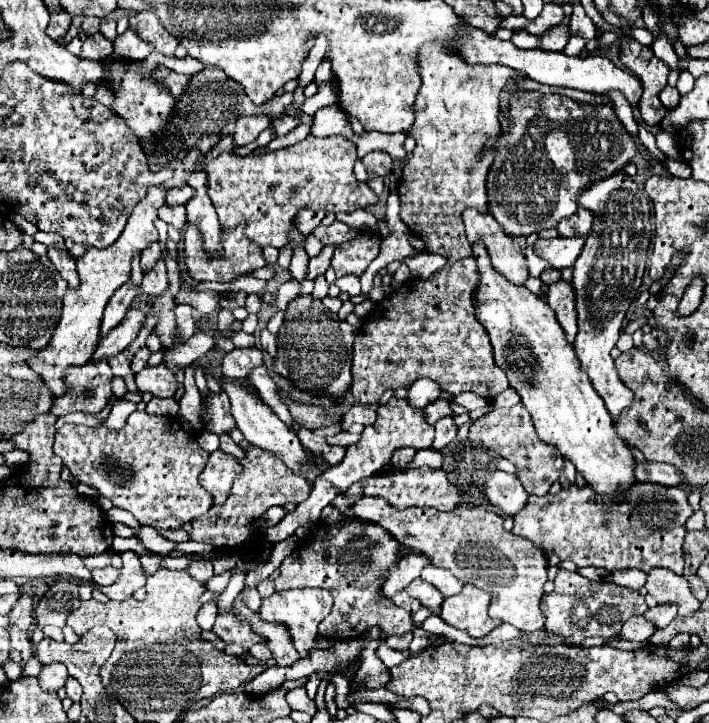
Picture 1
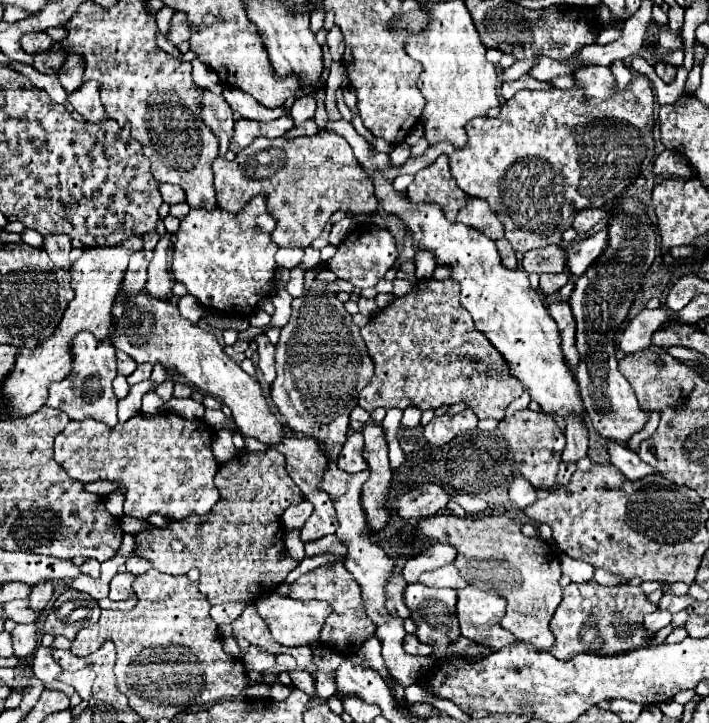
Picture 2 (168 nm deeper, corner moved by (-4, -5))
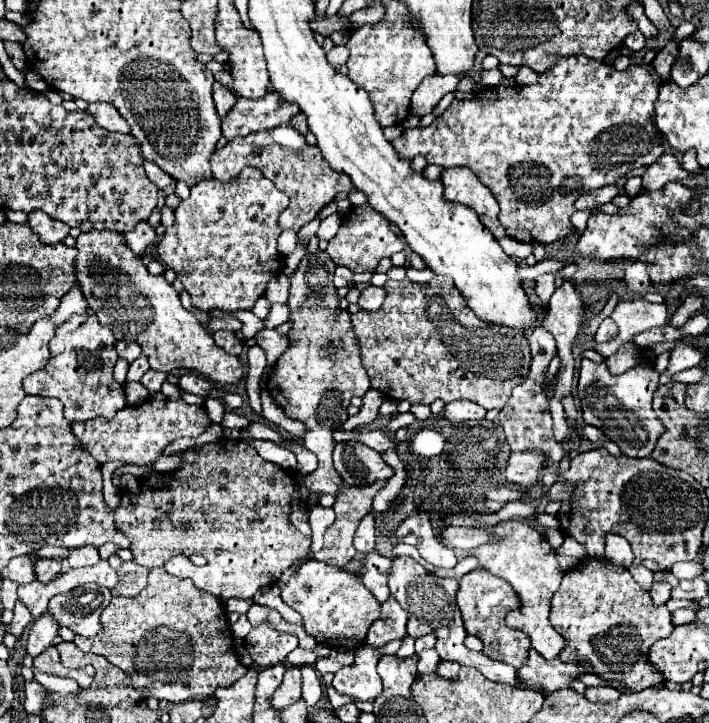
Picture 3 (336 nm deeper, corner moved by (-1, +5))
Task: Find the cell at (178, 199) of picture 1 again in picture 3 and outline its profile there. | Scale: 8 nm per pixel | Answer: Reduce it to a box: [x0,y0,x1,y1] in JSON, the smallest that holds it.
[145,160,173,190]

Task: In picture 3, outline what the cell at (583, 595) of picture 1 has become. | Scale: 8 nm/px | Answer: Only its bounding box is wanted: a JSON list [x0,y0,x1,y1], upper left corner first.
[551,560,673,690]

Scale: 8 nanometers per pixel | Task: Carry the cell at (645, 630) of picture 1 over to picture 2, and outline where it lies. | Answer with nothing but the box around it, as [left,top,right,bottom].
[644,610,672,632]

